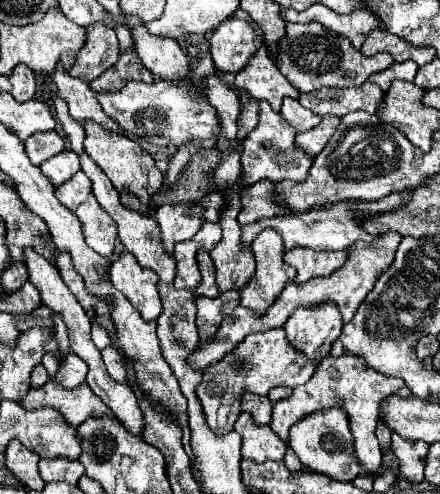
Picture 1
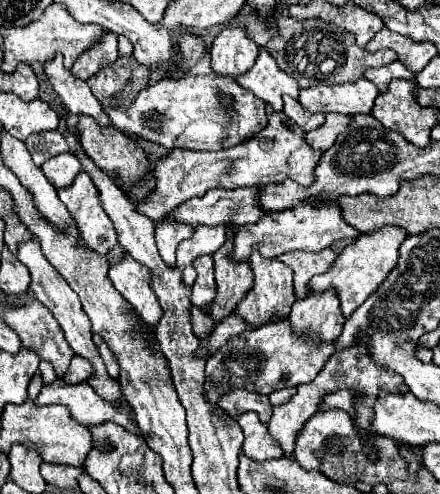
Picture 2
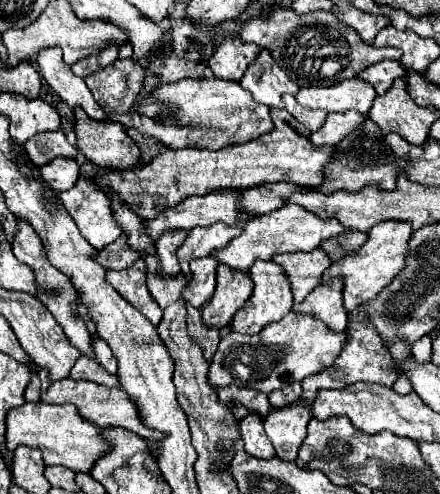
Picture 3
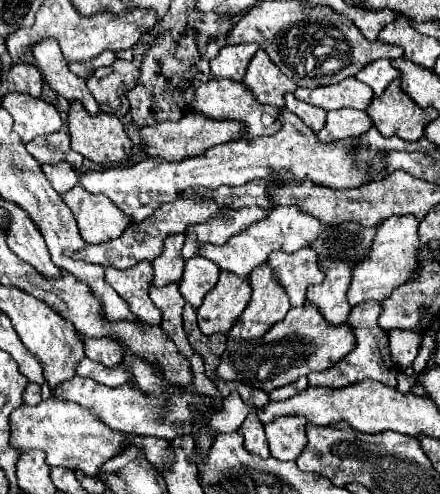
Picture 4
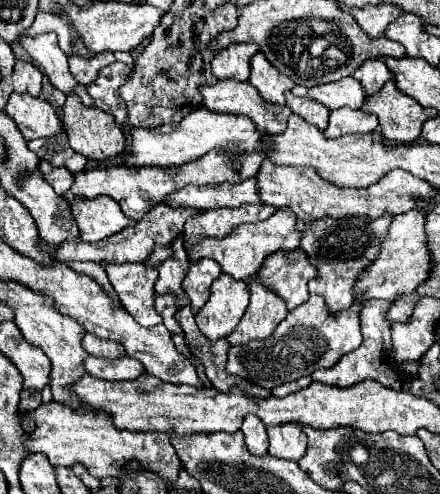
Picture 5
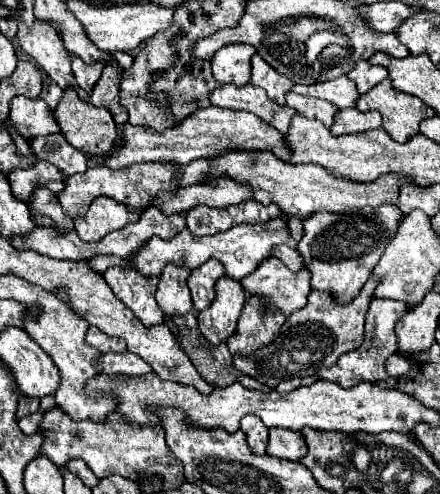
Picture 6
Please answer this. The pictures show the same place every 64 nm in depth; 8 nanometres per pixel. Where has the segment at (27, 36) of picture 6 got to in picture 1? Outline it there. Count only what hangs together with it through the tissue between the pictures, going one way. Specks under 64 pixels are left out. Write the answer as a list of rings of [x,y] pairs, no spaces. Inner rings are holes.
[[[58,64],[50,76],[54,78],[54,84],[58,88],[58,96],[62,100],[66,100],[72,118],[76,118],[78,122],[84,122],[90,118],[90,120],[98,122],[102,128],[118,132],[118,124],[110,116],[104,114],[102,106],[96,100],[96,94],[90,90],[88,82],[64,72],[62,64]]]

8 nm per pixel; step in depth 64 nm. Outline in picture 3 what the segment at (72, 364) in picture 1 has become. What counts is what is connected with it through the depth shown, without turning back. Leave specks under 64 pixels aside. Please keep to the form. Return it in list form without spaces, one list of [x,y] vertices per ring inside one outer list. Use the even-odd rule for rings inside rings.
[[[82,356],[80,360],[76,360],[72,372],[70,372],[72,380],[92,380],[96,384],[104,384],[104,386],[120,386],[118,376],[116,374],[108,374],[96,360],[88,360],[88,356]]]

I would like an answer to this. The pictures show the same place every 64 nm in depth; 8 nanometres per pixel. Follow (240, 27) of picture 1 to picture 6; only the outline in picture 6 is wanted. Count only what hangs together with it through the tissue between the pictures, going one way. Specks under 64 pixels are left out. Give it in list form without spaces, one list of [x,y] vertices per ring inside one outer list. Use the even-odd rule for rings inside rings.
[[[230,44],[220,48],[212,64],[212,74],[220,84],[234,84],[244,86],[250,82],[250,58],[256,50],[252,50],[246,44]]]

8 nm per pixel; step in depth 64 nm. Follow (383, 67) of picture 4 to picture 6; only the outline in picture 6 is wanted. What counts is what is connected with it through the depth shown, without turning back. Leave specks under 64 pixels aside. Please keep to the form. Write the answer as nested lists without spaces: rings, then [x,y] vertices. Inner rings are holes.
[[[360,60],[346,76],[356,82],[360,94],[366,94],[370,88],[374,88],[374,84],[380,84],[384,78],[388,78],[388,70],[380,66],[370,66],[366,64],[366,60]]]

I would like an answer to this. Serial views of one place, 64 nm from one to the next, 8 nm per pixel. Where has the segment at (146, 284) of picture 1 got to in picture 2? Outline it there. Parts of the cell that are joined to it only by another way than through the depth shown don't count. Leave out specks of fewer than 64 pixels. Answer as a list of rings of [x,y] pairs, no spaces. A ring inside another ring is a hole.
[[[126,256],[122,264],[110,266],[108,278],[114,284],[114,288],[134,306],[134,310],[146,324],[158,324],[162,308],[156,300],[156,294],[150,288],[150,272],[146,266],[138,264],[132,256]]]

